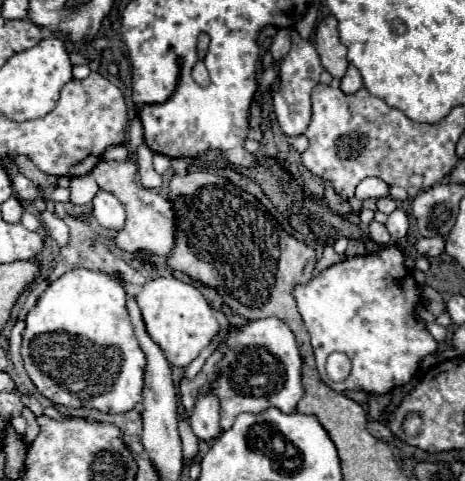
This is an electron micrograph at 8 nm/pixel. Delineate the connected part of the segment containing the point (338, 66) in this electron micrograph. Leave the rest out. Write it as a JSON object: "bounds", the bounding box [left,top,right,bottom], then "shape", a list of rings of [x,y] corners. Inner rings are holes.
{"bounds":[316,16,348,80],"shape":[[[326,16],[318,24],[316,50],[324,70],[340,80],[346,74],[348,60],[346,60],[346,48],[340,44],[340,38],[338,38],[338,22],[334,16]]]}

